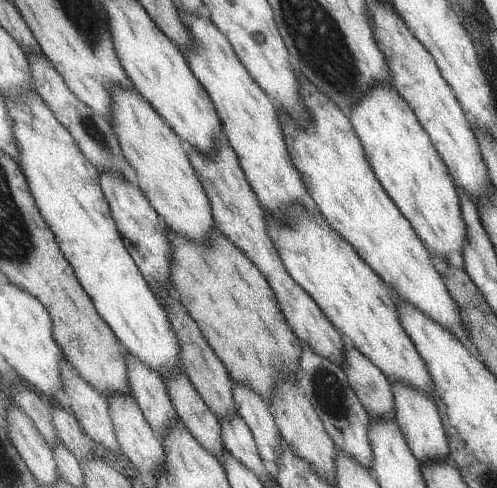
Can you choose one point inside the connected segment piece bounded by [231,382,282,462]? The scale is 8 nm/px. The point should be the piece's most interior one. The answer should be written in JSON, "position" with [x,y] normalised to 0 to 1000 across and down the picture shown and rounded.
{"position":[509,836]}

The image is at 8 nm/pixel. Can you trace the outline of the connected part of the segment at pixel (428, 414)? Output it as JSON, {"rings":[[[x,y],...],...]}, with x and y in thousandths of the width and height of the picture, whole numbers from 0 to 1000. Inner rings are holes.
{"rings":[[[801,781],[787,783],[793,818],[793,855],[807,877],[817,910],[829,930],[849,949],[869,945],[901,945],[903,914],[897,887],[889,869],[883,840],[877,836],[873,818],[861,805],[827,791],[811,789]]]}

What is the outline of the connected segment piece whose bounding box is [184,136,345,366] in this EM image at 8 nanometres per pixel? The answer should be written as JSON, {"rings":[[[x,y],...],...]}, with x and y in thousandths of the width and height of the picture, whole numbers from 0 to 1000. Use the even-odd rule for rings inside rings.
{"rings":[[[447,279],[437,287],[429,314],[419,320],[398,311],[374,291],[370,291],[370,303],[374,303],[382,336],[396,357],[398,373],[404,373],[423,412],[429,459],[435,471],[447,477],[467,500],[473,500],[485,518],[495,523],[511,545],[519,547],[543,584],[579,668],[602,697],[620,707],[624,717],[636,725],[686,750],[694,732],[688,686],[652,648],[636,617],[628,615],[624,605],[577,559],[537,471],[535,434],[515,406],[507,383],[499,377],[475,314],[467,307],[455,281]],[[427,373],[431,385],[427,385]]]}

